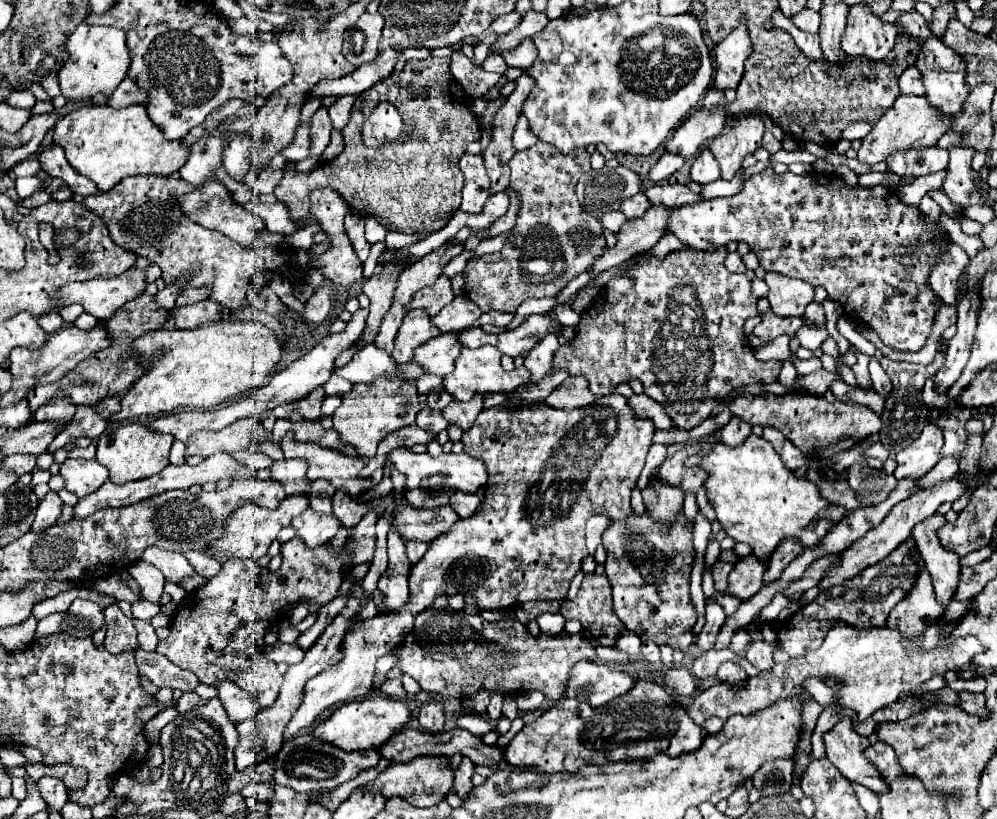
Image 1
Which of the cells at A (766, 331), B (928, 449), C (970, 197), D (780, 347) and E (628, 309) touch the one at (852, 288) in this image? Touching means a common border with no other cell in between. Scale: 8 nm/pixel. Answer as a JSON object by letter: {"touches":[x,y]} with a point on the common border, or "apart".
{"A":"apart","B":"apart","C":"apart","D":"apart","E":{"touches":[702,249]}}

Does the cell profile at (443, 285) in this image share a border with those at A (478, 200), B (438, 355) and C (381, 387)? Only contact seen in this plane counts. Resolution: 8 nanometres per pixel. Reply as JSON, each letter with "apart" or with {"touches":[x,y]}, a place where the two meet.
{"A":"apart","B":"apart","C":"apart"}

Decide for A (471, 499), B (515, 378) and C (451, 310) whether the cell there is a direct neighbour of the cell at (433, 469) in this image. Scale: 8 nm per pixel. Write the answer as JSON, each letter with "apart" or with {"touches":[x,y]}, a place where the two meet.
{"A":{"touches":[464,492]},"B":"apart","C":"apart"}

